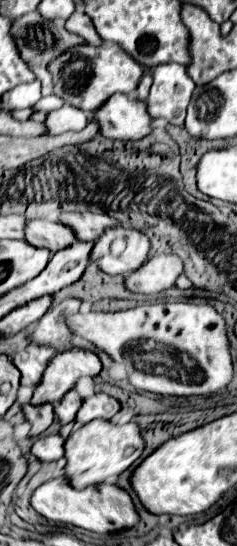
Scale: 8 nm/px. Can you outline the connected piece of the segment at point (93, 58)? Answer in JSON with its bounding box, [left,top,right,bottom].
[51,42,143,112]

